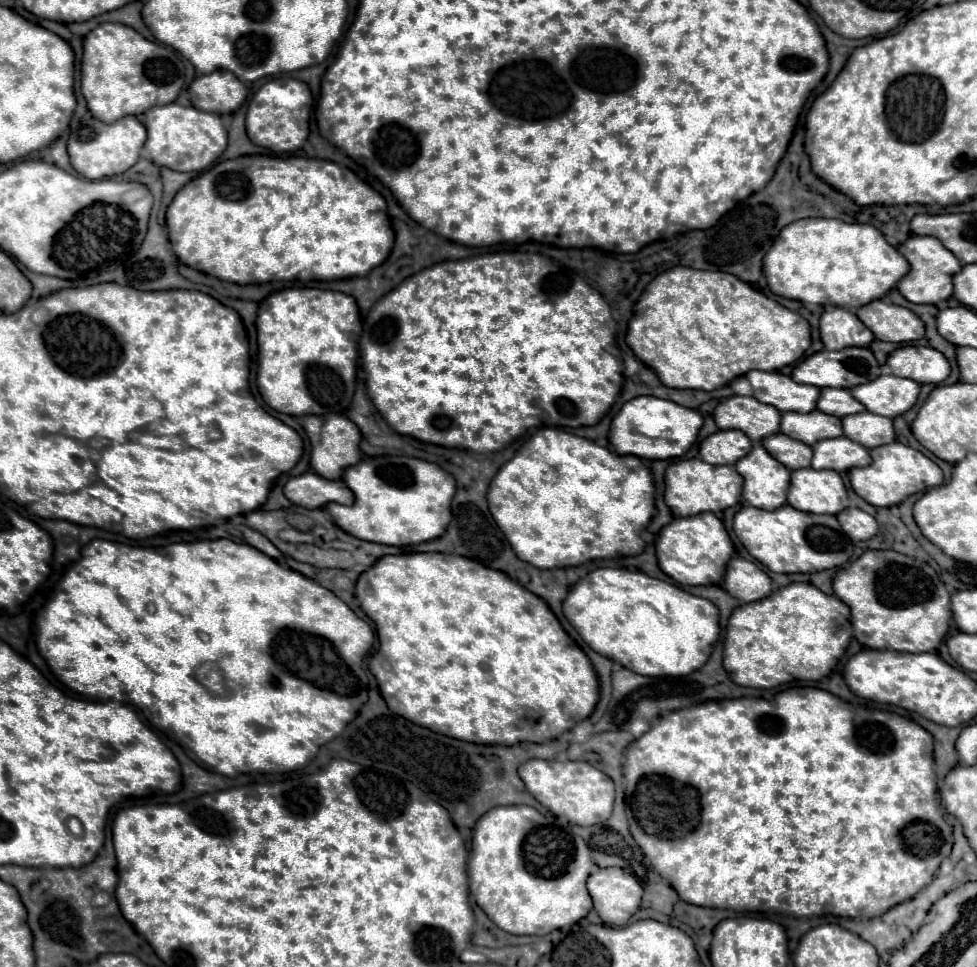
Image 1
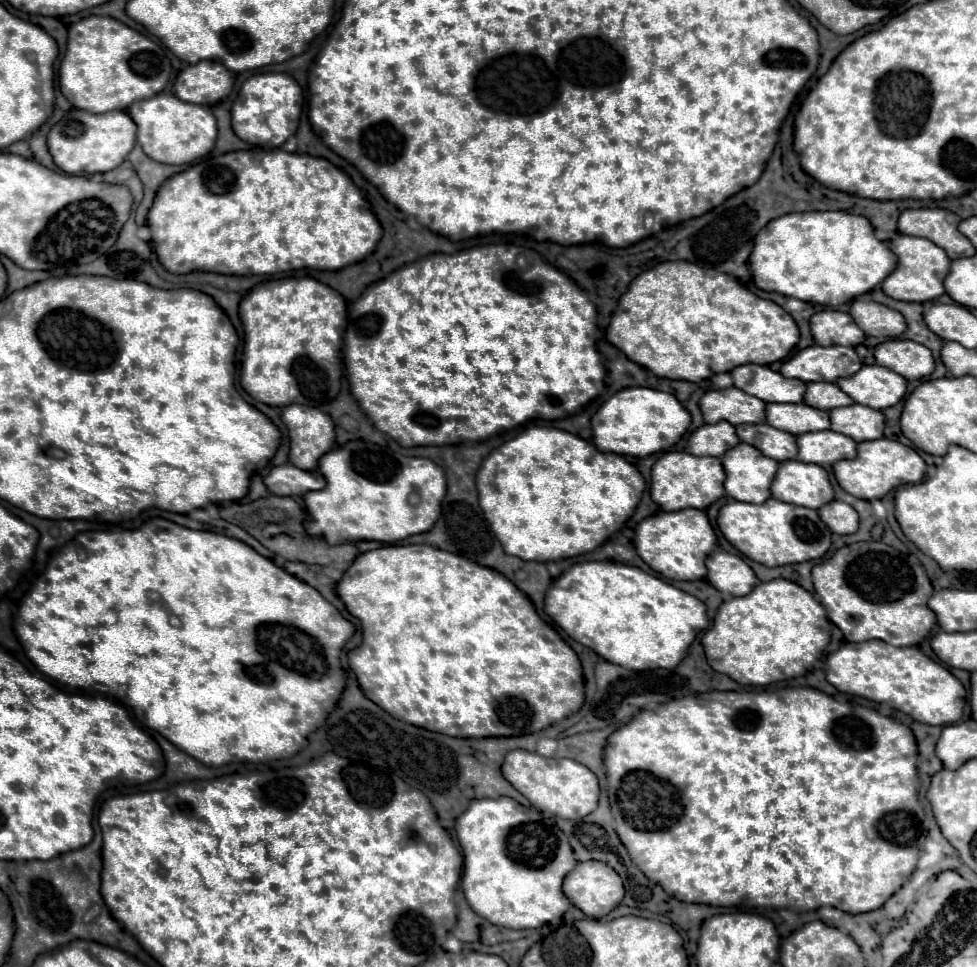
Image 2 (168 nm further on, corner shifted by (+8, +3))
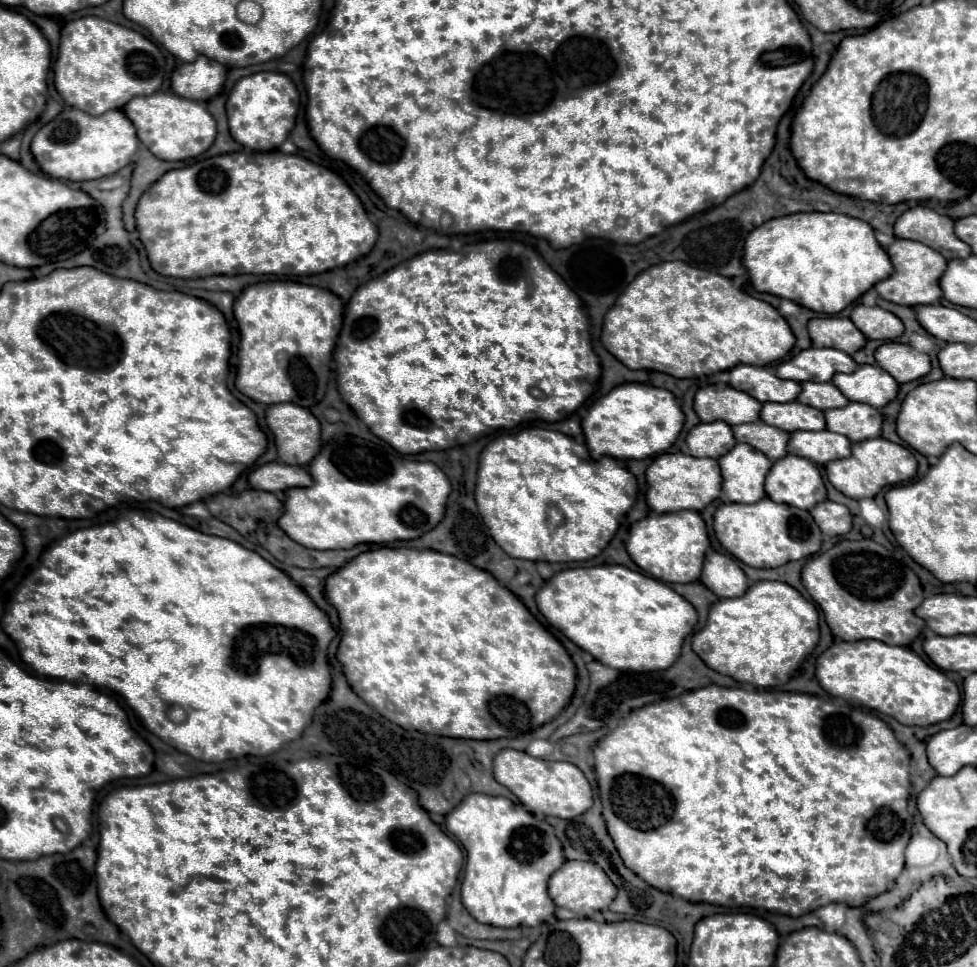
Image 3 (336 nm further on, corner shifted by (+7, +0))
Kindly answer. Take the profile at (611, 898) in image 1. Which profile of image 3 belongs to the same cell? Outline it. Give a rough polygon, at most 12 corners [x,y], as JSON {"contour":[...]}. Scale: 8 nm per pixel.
{"contour":[[565,861],[549,879],[557,907],[603,911],[617,887],[591,861]]}

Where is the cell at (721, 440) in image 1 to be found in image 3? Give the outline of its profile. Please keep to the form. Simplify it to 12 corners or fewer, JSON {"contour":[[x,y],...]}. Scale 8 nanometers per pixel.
{"contour":[[725,421],[699,423],[687,435],[693,457],[719,459],[735,445]]}

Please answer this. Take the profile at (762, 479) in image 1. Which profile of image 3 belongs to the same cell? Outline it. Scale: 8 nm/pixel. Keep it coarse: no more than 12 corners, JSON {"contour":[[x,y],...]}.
{"contour":[[751,445],[719,457],[723,493],[733,503],[765,497],[773,465]]}

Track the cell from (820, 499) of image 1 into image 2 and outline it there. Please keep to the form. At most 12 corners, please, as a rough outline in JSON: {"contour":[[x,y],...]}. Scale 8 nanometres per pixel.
{"contour":[[780,462],[776,500],[820,508],[834,500],[826,470]]}

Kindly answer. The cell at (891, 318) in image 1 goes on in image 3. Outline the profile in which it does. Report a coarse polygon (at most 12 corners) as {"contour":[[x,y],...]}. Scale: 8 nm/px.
{"contour":[[857,305],[851,321],[867,339],[893,341],[901,319],[881,307]]}

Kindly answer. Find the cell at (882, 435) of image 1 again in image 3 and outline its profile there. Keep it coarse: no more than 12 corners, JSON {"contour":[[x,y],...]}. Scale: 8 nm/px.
{"contour":[[865,403],[825,411],[827,429],[865,441],[881,437],[881,411]]}

